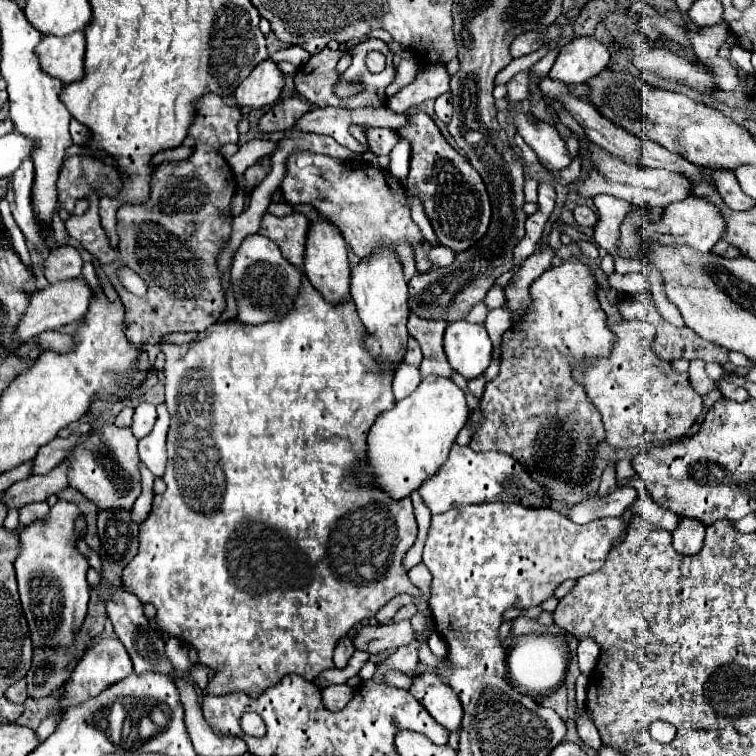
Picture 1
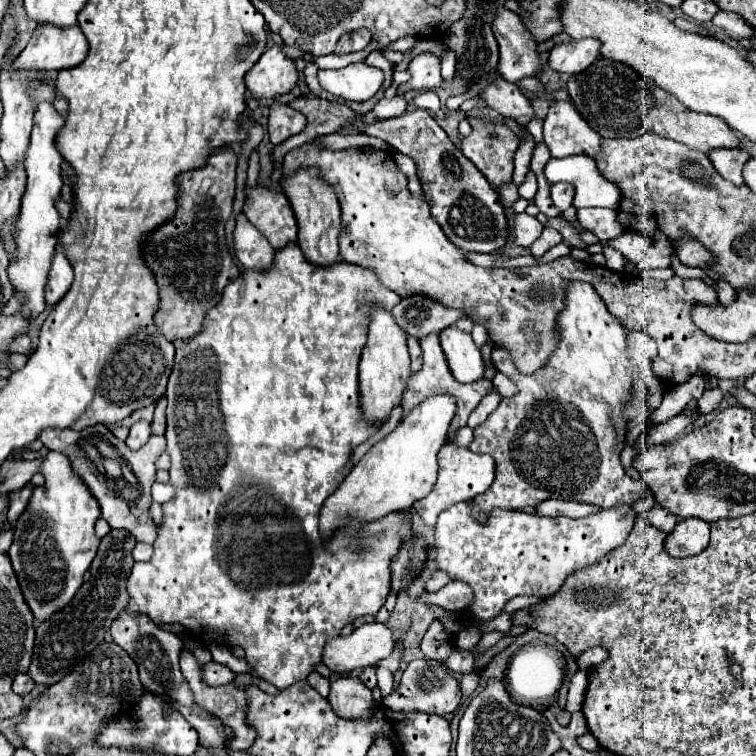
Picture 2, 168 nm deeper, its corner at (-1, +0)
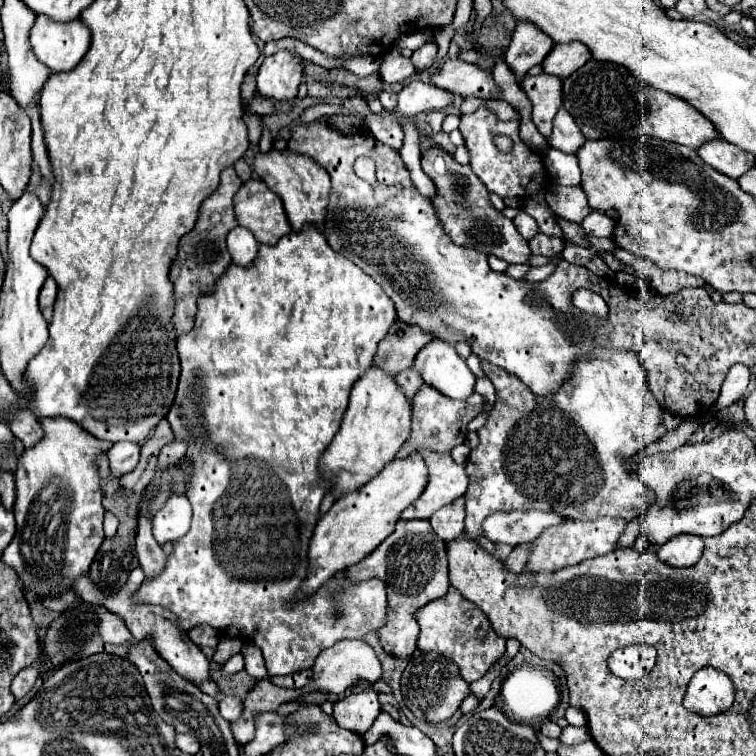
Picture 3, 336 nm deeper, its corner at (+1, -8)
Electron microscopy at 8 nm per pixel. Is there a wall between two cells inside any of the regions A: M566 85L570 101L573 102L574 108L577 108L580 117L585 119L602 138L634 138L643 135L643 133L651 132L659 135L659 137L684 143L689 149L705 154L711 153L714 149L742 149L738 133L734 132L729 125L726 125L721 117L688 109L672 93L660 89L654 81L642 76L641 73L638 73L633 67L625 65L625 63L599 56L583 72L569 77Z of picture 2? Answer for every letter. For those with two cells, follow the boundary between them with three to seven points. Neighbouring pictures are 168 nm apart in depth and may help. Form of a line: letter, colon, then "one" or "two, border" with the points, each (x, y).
A: one

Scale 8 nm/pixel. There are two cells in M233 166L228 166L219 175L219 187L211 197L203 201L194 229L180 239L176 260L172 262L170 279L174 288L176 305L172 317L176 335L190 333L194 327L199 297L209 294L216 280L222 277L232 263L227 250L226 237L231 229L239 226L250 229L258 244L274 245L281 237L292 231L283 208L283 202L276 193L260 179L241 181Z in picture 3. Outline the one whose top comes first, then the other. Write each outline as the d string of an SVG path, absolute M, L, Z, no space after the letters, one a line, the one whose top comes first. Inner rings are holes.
M232 165L221 172L219 187L211 197L203 201L194 229L180 239L176 260L172 262L170 270L170 279L176 297L172 317L176 335L191 332L198 310L199 297L212 291L216 280L222 277L222 273L226 272L227 267L232 263L232 257L227 250L226 237L231 229L237 227L233 197L244 183L235 172Z
M260 179L242 183L233 204L237 224L250 229L258 244L274 245L292 231L283 202Z

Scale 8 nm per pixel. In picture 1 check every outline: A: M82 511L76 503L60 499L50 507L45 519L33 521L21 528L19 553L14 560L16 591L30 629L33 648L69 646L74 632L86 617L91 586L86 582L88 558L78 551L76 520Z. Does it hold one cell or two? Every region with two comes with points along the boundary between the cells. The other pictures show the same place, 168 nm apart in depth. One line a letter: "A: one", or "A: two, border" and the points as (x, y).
A: one

